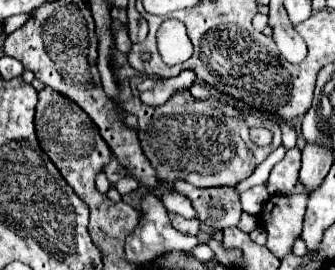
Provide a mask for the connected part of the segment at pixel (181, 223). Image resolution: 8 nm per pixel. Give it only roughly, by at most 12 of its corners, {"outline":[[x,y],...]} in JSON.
{"outline":[[169,214],[173,228],[183,234],[197,234],[197,218],[187,220]]}

